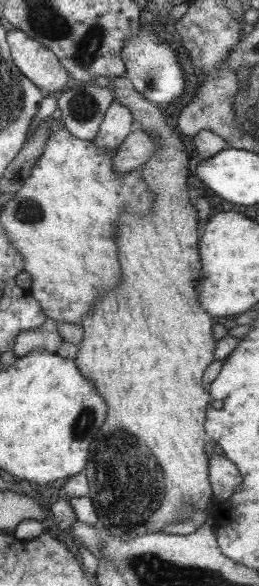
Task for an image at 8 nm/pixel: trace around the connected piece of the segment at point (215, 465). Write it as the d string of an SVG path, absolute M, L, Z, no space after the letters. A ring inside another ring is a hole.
M211 454L209 461L210 486L215 500L228 499L241 485L242 475L236 466L223 456Z

